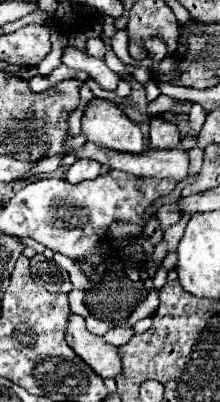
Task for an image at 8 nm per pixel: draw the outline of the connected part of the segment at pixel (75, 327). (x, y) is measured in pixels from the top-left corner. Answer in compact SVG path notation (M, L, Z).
M70 315L66 327L66 341L68 345L102 377L116 377L120 367L120 355L114 345L108 345L102 337L92 335L84 319L78 315Z

